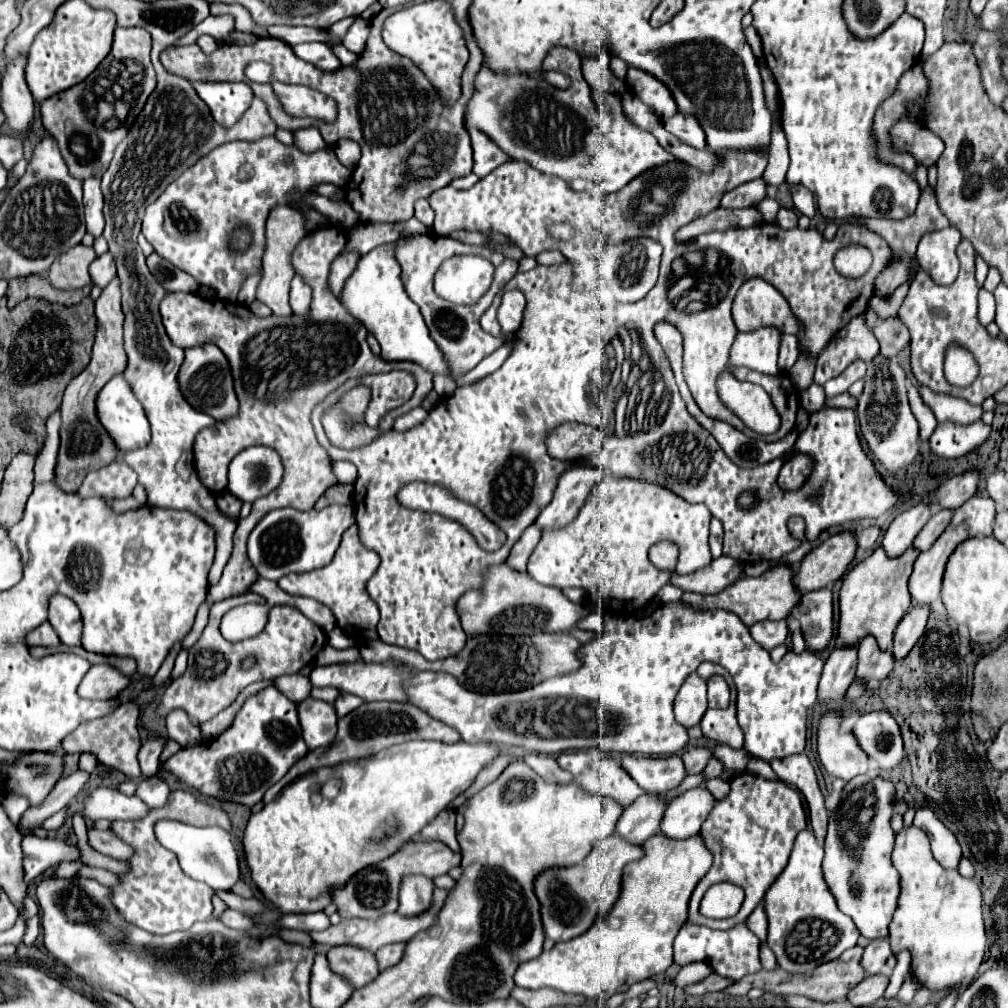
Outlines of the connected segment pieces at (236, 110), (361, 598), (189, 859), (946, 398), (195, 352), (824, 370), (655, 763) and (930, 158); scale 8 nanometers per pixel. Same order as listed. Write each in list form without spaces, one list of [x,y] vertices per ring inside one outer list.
[[[192,82],[192,86],[222,126],[236,124],[254,98],[250,86],[244,82]]]
[[[352,524],[344,534],[342,534],[342,542],[340,548],[336,550],[332,562],[328,566],[310,570],[310,572],[300,572],[300,574],[290,574],[284,576],[282,580],[278,580],[278,586],[292,594],[292,596],[306,596],[306,598],[314,598],[324,606],[330,606],[338,626],[342,628],[342,632],[346,632],[346,636],[350,636],[356,646],[368,644],[372,640],[378,638],[376,634],[376,624],[378,624],[378,606],[370,600],[370,596],[366,594],[364,586],[366,580],[376,572],[380,564],[380,557],[373,550],[366,550],[360,540],[358,540],[358,528]]]
[[[162,820],[156,824],[156,838],[178,856],[178,862],[182,870],[198,880],[208,884],[214,890],[230,890],[240,880],[240,868],[238,868],[238,854],[232,846],[230,834],[222,828],[196,828],[180,822]]]
[[[922,386],[920,396],[924,404],[934,412],[938,422],[956,422],[956,424],[970,424],[980,420],[983,414],[981,405],[972,405],[965,399],[946,394],[932,392],[930,388]]]
[[[206,344],[206,346],[198,346],[198,348],[188,348],[182,368],[178,372],[178,384],[180,384],[182,396],[186,396],[186,400],[198,412],[204,412],[216,420],[226,420],[226,418],[238,416],[238,398],[234,394],[230,366],[218,346]]]
[[[856,316],[834,336],[816,360],[814,382],[824,384],[840,376],[854,360],[870,362],[878,354],[878,340],[866,326],[864,316]]]
[[[622,756],[618,760],[628,776],[640,784],[646,792],[666,792],[676,788],[684,778],[686,770],[680,756],[670,758],[636,758]]]
[[[900,118],[892,126],[890,140],[898,152],[912,154],[916,162],[926,168],[934,166],[944,152],[940,136],[936,136],[934,132],[930,132],[930,128],[924,128],[910,118]]]

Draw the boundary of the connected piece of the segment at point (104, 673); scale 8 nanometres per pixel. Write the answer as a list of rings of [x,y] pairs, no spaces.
[[[98,664],[92,666],[78,686],[78,696],[90,700],[110,700],[116,698],[130,684],[128,676],[122,676],[116,668]]]

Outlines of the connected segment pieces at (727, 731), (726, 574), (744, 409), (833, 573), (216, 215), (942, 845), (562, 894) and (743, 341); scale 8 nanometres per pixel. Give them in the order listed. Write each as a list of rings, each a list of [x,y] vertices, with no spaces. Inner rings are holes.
[[[731,687],[730,705],[726,709],[707,709],[700,728],[706,738],[726,744],[730,748],[742,748],[744,736],[736,718],[736,688]]]
[[[720,556],[718,560],[712,560],[706,568],[702,568],[698,572],[692,572],[692,574],[686,574],[686,576],[672,574],[670,584],[682,588],[684,592],[718,594],[726,586],[734,584],[740,576],[742,576],[740,562],[736,562],[728,556]]]
[[[722,374],[718,380],[720,399],[736,416],[758,434],[772,434],[778,430],[780,416],[770,396],[748,382],[738,382],[732,374]]]
[[[840,532],[816,544],[798,564],[794,586],[800,594],[826,588],[842,578],[848,564],[854,560],[856,540],[850,532]]]
[[[272,136],[260,142],[226,142],[200,158],[146,208],[142,234],[164,260],[194,276],[198,284],[214,288],[218,298],[234,302],[242,280],[262,268],[266,250],[264,226],[270,210],[276,206],[298,208],[304,214],[306,232],[314,232],[326,226],[328,218],[304,204],[302,198],[326,182],[346,186],[350,176],[352,170],[338,162],[330,146],[306,154]],[[240,224],[252,228],[254,244],[248,252],[234,254],[228,250],[226,238]]]
[[[920,808],[920,810],[916,810],[914,826],[922,828],[926,832],[926,836],[930,840],[930,846],[932,846],[934,858],[944,868],[956,870],[956,866],[962,858],[960,844],[958,844],[956,836],[938,820],[938,816],[930,808]]]
[[[612,834],[606,842],[596,842],[592,852],[576,866],[570,868],[550,868],[536,878],[534,890],[542,904],[542,922],[546,936],[554,942],[572,940],[600,918],[610,912],[614,902],[620,896],[620,878],[622,868],[628,862],[640,860],[642,848],[628,844],[624,838]]]
[[[758,328],[754,332],[738,334],[730,350],[730,366],[746,366],[760,374],[778,376],[776,360],[780,346],[780,330],[776,328]]]

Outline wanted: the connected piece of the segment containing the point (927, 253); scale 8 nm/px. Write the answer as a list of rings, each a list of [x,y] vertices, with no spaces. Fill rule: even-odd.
[[[948,226],[938,232],[928,232],[918,244],[918,262],[938,284],[952,284],[958,276],[956,246],[960,232]]]

